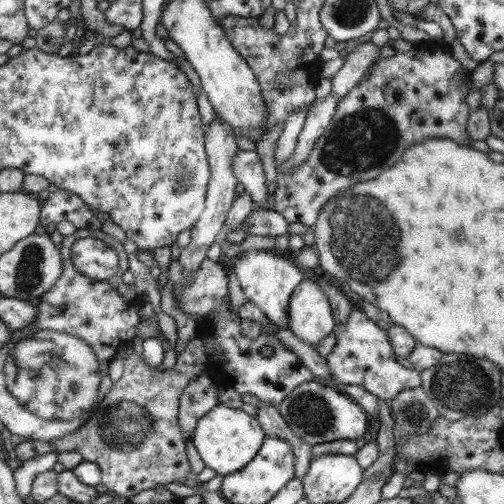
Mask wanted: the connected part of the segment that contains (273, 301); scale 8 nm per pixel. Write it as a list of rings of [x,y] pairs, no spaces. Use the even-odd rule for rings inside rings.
[[[265,249],[241,251],[237,253],[232,270],[244,296],[258,306],[272,324],[289,324],[289,300],[294,288],[303,280],[303,273],[287,255],[275,255]]]

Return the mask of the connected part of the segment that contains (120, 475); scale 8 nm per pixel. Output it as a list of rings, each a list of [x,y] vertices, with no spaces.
[[[201,338],[188,340],[187,348],[176,356],[175,365],[165,371],[157,371],[145,363],[141,355],[132,353],[124,360],[125,371],[122,377],[114,383],[111,392],[100,399],[99,404],[93,408],[90,421],[84,424],[77,432],[53,440],[57,453],[79,452],[84,461],[93,462],[102,468],[102,484],[119,497],[131,499],[137,492],[147,488],[158,488],[157,484],[179,483],[189,472],[189,462],[185,456],[185,446],[181,440],[182,431],[177,421],[178,398],[182,396],[183,389],[188,381],[194,378],[208,363],[208,358]]]

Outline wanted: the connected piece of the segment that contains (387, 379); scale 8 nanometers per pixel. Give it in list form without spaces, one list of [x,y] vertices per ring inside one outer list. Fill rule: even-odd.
[[[357,306],[352,307],[342,323],[336,323],[332,332],[335,344],[325,360],[335,384],[360,386],[385,402],[395,398],[402,390],[420,386],[419,371],[415,368],[407,369],[395,361],[386,332],[365,317]]]

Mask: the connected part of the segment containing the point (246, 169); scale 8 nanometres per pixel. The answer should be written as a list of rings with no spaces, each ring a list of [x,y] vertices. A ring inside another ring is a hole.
[[[239,150],[233,162],[234,175],[243,191],[259,206],[267,204],[267,187],[261,161],[254,151]]]

